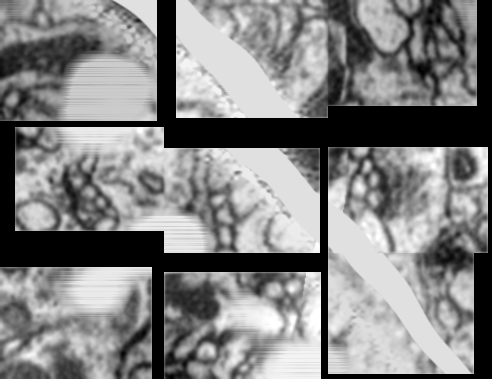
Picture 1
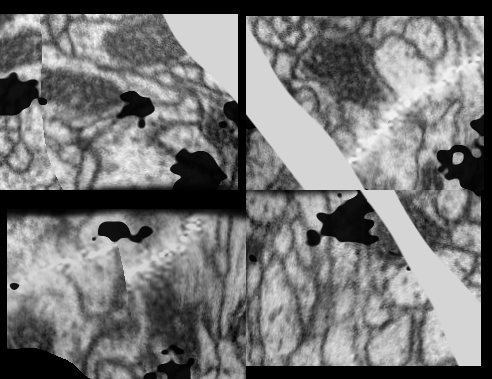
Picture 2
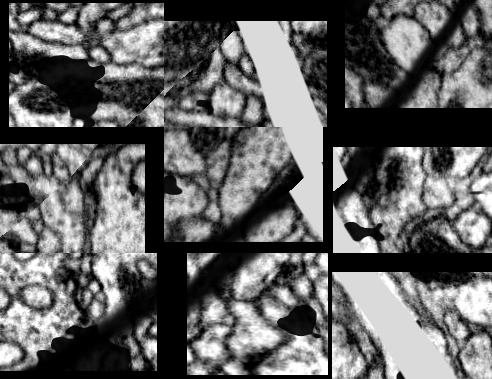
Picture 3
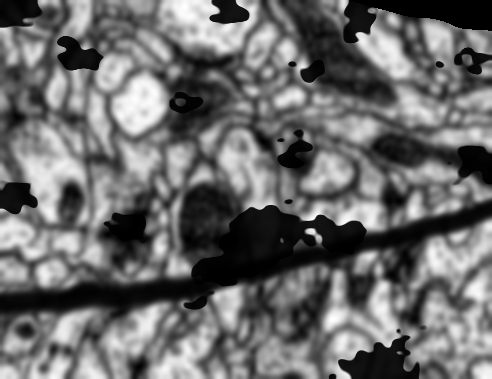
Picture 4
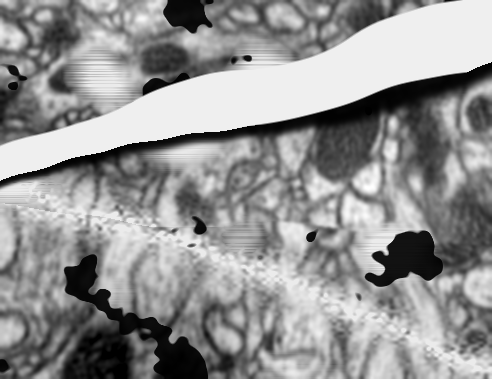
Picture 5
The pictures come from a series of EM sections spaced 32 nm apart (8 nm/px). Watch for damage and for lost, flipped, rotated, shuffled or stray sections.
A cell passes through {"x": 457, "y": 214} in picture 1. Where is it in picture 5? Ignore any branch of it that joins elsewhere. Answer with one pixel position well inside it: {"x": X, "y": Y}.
{"x": 474, "y": 154}

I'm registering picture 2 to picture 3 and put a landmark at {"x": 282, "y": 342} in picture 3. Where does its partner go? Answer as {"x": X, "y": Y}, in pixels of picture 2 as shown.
{"x": 241, "y": 378}

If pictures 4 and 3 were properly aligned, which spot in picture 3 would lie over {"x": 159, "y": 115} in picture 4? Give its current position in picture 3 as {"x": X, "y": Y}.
{"x": 397, "y": 59}

